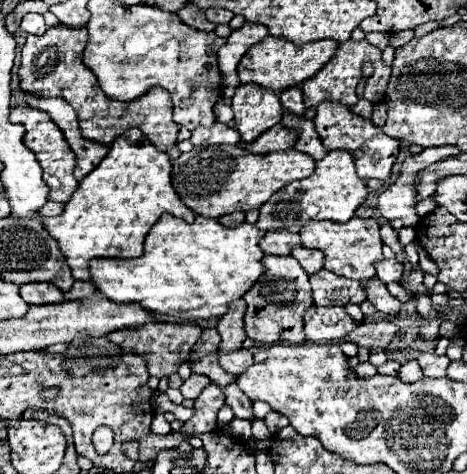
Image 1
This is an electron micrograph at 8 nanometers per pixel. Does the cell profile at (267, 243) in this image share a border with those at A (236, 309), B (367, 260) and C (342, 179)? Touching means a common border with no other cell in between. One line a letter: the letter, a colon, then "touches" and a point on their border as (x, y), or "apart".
A: apart
B: touches (301, 240)
C: touches (283, 230)

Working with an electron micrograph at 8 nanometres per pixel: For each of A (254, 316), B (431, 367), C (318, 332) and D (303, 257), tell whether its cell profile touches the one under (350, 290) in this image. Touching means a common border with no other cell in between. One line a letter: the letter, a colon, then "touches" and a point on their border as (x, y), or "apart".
A: touches (310, 287)
B: apart
C: touches (329, 306)
D: touches (317, 272)

